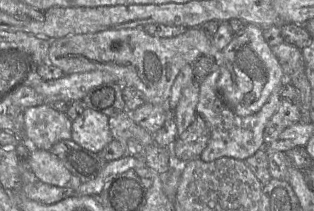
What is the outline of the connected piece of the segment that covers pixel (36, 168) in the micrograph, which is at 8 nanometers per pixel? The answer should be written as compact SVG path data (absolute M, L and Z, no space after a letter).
M35 148L28 157L28 169L43 183L57 187L69 186L72 173L50 150Z

